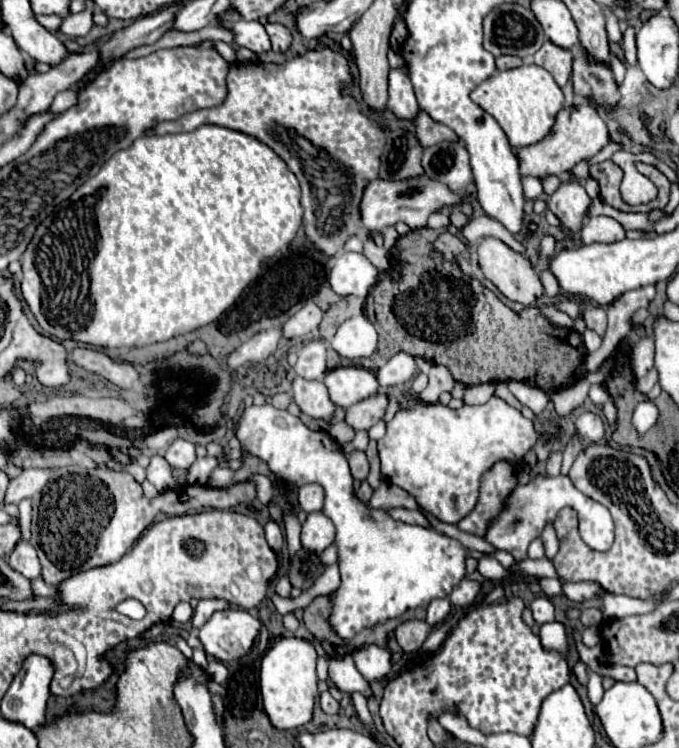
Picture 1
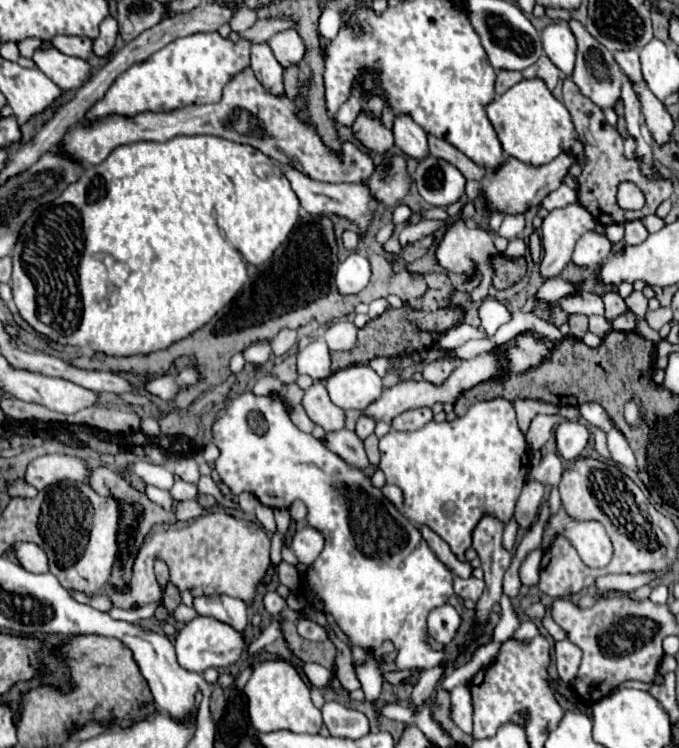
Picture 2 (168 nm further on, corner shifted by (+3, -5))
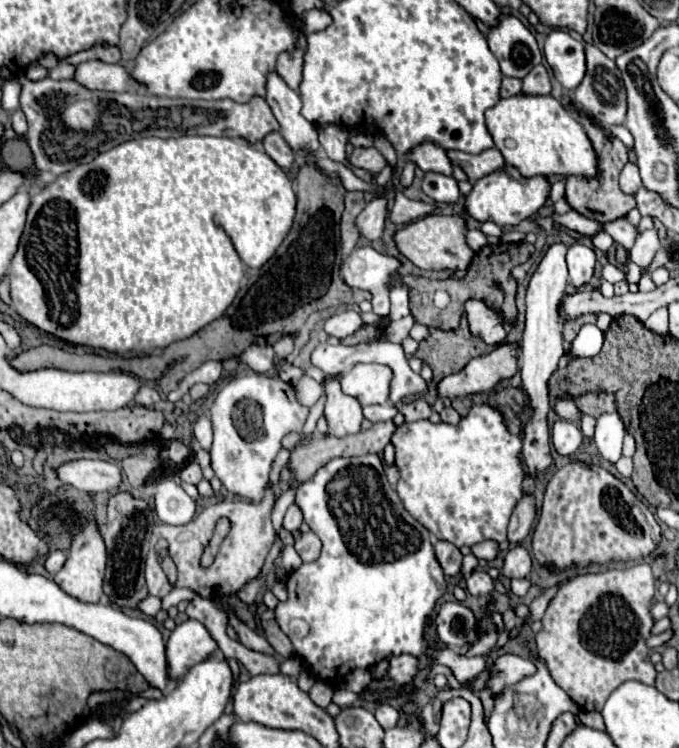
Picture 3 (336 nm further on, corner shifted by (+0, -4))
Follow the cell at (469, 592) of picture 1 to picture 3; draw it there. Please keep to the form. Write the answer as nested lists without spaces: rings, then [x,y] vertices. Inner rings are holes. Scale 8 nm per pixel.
[[[473,571],[471,577],[467,577],[467,591],[471,595],[487,595],[491,593],[491,577],[487,571]]]

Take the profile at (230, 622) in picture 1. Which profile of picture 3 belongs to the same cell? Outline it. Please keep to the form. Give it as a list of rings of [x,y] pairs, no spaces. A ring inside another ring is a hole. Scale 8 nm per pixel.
[[[189,619],[177,625],[165,643],[169,679],[173,683],[179,681],[195,663],[203,661],[215,651],[217,643],[199,621]]]

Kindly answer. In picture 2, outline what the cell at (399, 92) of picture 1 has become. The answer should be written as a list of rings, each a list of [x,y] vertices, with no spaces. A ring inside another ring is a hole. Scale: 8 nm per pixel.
[[[396,114],[392,130],[394,130],[394,142],[404,154],[416,160],[422,160],[428,156],[426,132],[420,126],[416,126],[416,122],[408,118],[408,114]]]

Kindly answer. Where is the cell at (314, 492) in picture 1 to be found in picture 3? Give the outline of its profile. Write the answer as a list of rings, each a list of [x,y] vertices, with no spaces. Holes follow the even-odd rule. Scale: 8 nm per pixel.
[[[291,505],[291,507],[287,509],[287,513],[285,513],[283,527],[285,527],[287,531],[297,531],[301,523],[303,523],[303,517],[301,517],[301,511],[299,511],[299,507],[297,507],[297,505]]]

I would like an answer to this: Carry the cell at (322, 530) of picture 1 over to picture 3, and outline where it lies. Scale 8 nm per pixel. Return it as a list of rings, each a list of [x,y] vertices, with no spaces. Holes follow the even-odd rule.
[[[307,531],[307,533],[303,533],[295,541],[295,549],[301,555],[301,559],[305,563],[309,563],[309,561],[315,561],[319,557],[319,553],[321,553],[321,541],[319,541],[319,537],[313,531]]]

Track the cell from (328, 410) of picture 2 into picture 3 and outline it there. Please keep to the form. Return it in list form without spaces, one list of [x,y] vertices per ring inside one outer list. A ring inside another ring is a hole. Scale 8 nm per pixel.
[[[325,379],[325,393],[327,393],[327,403],[325,403],[325,417],[329,423],[329,433],[335,437],[345,437],[361,431],[361,405],[355,401],[355,397],[347,397],[339,385],[339,379]]]

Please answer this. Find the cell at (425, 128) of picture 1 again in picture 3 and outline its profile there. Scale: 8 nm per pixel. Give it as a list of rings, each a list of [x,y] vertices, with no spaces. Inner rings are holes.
[[[495,147],[487,149],[483,153],[477,153],[477,155],[463,153],[463,151],[449,151],[447,155],[449,155],[453,165],[459,165],[467,173],[467,177],[471,181],[477,181],[477,179],[481,179],[493,171],[499,171],[505,165],[503,155]]]

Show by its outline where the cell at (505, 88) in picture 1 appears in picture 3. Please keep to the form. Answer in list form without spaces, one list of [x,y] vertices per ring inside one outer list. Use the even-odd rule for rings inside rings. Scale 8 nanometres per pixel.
[[[515,95],[509,99],[501,99],[495,107],[487,111],[487,127],[495,141],[495,147],[501,151],[507,165],[513,165],[519,169],[523,177],[549,177],[549,175],[561,175],[561,177],[583,177],[593,179],[597,173],[597,155],[595,149],[583,129],[583,125],[567,111],[557,99],[551,95]]]

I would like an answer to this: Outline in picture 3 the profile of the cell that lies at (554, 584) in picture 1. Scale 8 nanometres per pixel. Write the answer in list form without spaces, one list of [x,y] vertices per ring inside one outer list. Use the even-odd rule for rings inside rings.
[[[513,547],[503,561],[501,573],[509,579],[527,577],[531,573],[531,555],[523,547]]]

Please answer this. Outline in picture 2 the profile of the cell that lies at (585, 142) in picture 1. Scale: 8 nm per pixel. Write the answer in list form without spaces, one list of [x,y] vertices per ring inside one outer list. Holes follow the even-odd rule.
[[[564,150],[560,158],[554,158],[544,166],[528,166],[526,162],[520,162],[518,158],[508,156],[496,172],[484,176],[484,198],[490,202],[492,210],[502,210],[506,214],[526,212],[530,206],[538,206],[544,196],[556,190],[562,184],[564,176],[568,174],[570,166],[574,166],[576,162],[578,162],[578,156],[574,154],[574,150]]]

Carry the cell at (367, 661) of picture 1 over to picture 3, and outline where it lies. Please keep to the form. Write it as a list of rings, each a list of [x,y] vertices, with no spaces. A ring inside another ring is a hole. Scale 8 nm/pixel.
[[[381,705],[381,707],[377,707],[377,711],[375,711],[375,719],[379,721],[379,725],[381,725],[383,729],[391,729],[391,727],[397,725],[399,713],[397,713],[393,707]]]

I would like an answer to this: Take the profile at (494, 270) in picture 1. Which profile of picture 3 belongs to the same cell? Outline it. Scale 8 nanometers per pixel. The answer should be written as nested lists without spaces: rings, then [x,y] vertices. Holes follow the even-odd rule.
[[[425,215],[397,229],[393,233],[393,239],[399,253],[421,269],[467,269],[467,263],[473,257],[473,251],[465,241],[465,221],[461,217]]]

